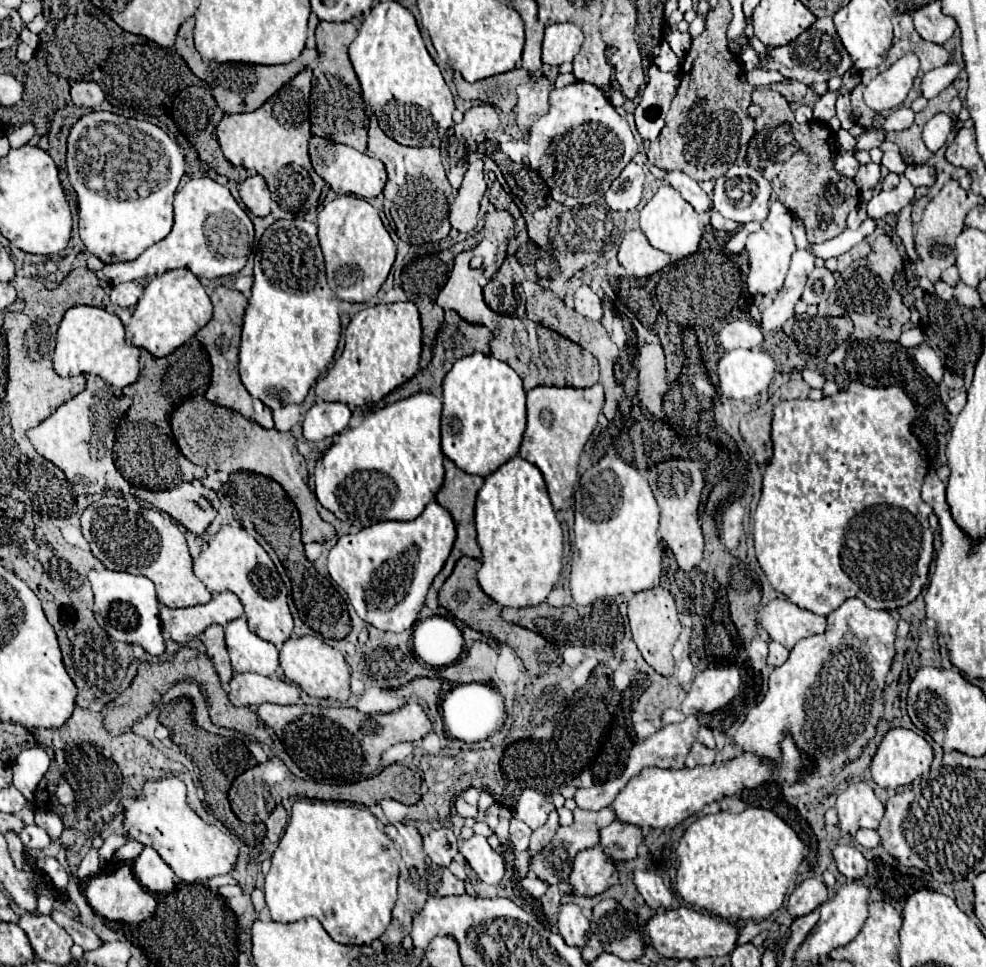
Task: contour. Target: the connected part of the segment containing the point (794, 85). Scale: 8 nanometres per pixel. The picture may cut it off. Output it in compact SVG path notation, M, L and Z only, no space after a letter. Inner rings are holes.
M791 80L781 82L781 94L787 98L789 104L799 104L803 100L805 92L807 92L807 86L803 82L797 82L797 80L795 82L791 82Z

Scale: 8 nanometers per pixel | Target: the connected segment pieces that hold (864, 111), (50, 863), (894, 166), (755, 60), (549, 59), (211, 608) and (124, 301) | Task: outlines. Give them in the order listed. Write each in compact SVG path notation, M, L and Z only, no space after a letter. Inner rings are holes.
M859 82L853 90L851 90L851 108L853 108L853 118L857 124L869 128L873 124L873 118L875 118L875 112L871 108L865 106L863 102L863 88L865 88L865 82Z
M47 858L43 870L45 870L45 874L53 880L53 884L55 884L59 890L65 890L65 888L67 888L69 874L67 874L67 870L65 870L55 858Z
M883 142L881 150L883 150L883 160L881 160L881 164L883 164L889 172L903 174L905 168L907 168L907 164L903 162L903 158L901 158L901 154L899 154L899 148L897 148L893 142Z
M747 36L747 48L741 52L741 56L739 56L737 60L739 60L739 64L741 64L741 68L743 68L745 72L753 70L753 68L759 64L759 56L757 56L757 52L753 50L753 44L751 44L751 38L749 38L749 36Z
M551 24L544 31L543 62L549 66L561 66L563 62L573 62L583 42L583 32L575 24Z
M233 592L215 594L211 602L193 608L161 608L165 632L177 644L187 644L205 632L211 624L229 624L243 616L243 604Z
M123 282L113 286L111 290L111 302L119 308L127 308L127 306L135 306L137 300L143 294L143 284L141 282Z

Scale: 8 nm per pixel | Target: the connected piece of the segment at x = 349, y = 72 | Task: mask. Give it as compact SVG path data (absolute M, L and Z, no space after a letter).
M319 22L315 30L317 50L319 50L319 66L327 76L333 92L333 128L329 138L339 144L353 146L359 152L367 150L367 128L365 128L365 104L361 98L361 86L355 76L355 70L349 62L347 48L355 40L357 28L353 22Z

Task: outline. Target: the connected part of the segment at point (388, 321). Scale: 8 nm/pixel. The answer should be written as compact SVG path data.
M395 302L365 308L351 318L351 324L345 330L343 354L335 360L327 376L317 382L315 392L327 402L369 407L413 378L421 369L420 360L421 321L413 302Z

